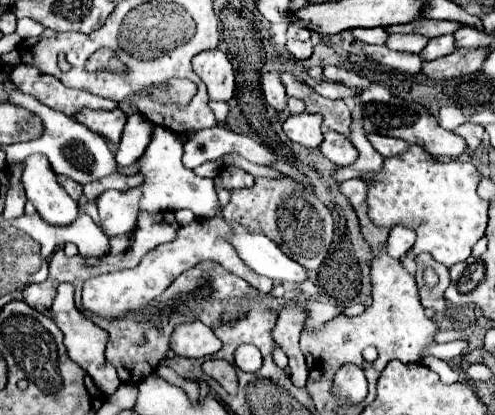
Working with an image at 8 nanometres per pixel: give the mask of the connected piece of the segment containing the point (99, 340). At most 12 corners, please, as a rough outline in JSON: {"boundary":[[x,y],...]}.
{"boundary":[[61,283],[51,319],[63,331],[67,355],[105,393],[121,385],[105,361],[107,333],[73,303]]}

